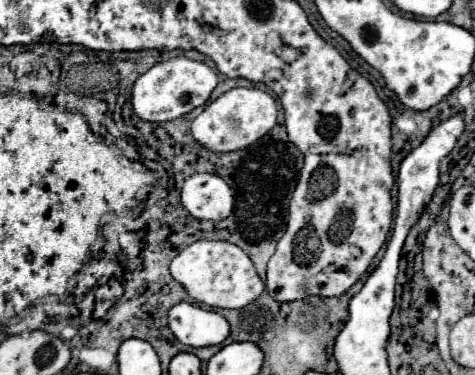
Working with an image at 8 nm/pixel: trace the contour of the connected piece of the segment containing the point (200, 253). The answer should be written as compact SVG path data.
M209 240L193 242L179 256L173 258L169 270L173 280L179 282L195 302L213 308L243 308L265 290L265 284L251 264L249 256L239 246L233 246L229 242L209 242Z

